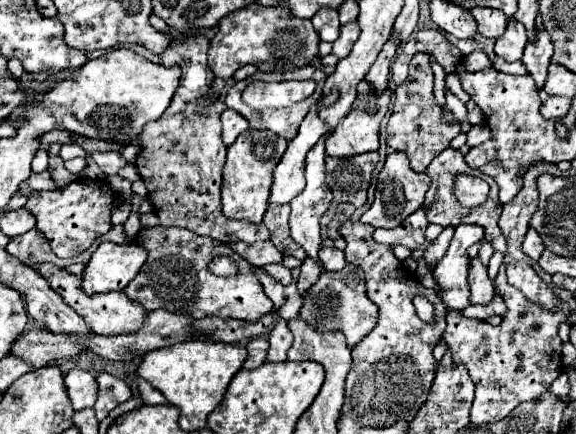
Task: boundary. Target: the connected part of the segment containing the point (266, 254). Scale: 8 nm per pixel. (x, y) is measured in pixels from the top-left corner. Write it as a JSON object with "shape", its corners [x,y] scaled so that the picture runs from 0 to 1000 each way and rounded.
{"shape":[[[444,555],[441,565],[399,560],[399,569],[406,569],[417,583],[417,592],[424,592],[438,611],[458,615],[465,606],[490,606],[490,583],[469,555]]]}

